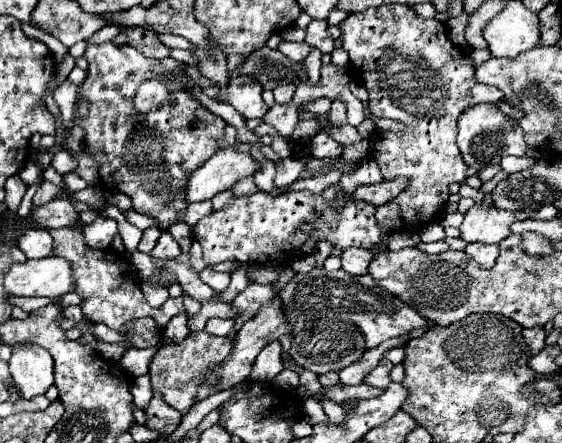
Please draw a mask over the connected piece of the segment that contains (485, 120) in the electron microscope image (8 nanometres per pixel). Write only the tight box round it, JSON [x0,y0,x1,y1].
[456,104,526,170]

